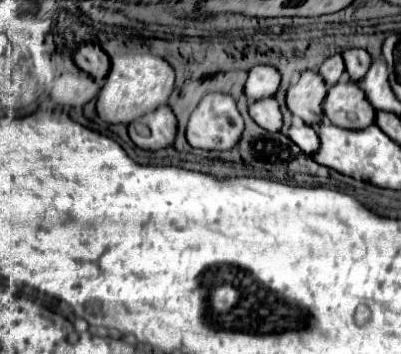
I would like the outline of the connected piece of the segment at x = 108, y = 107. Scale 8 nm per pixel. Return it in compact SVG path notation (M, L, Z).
M123 54L111 58L109 74L97 94L97 114L101 120L111 124L129 124L131 120L155 110L165 104L173 90L175 72L159 56L153 54Z

